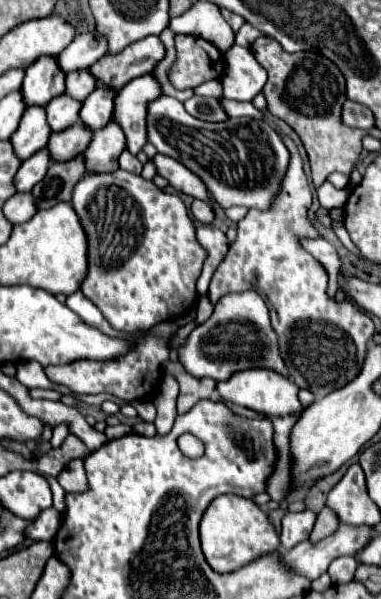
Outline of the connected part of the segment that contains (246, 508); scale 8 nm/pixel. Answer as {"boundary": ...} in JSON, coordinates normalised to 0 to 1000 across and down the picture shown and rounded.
{"boundary":[[[580,826],[554,836],[528,866],[528,913],[543,940],[575,957],[606,957],[690,923],[732,917],[732,893],[701,856],[664,836],[627,826]]]}

